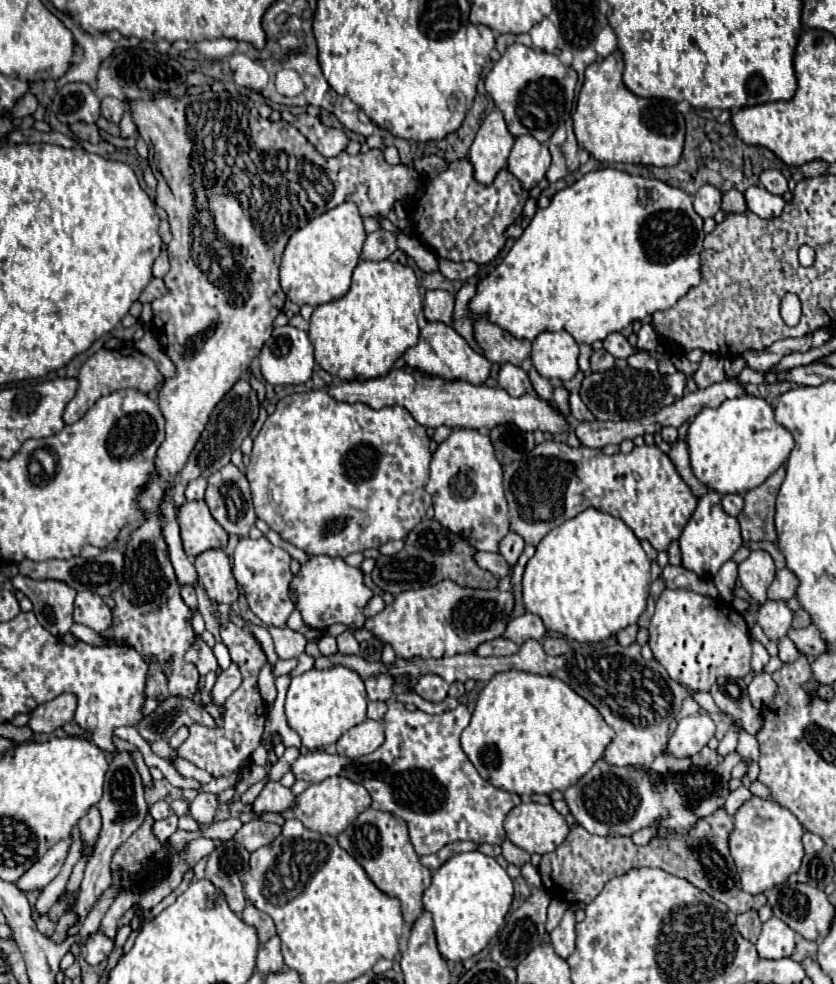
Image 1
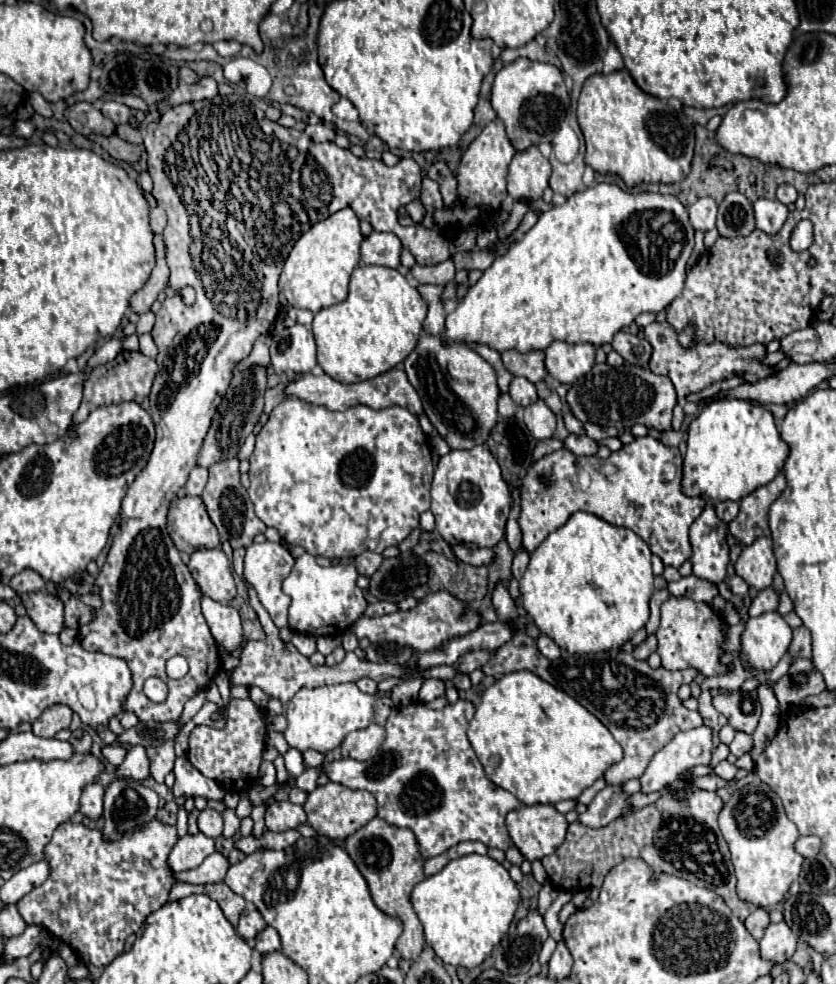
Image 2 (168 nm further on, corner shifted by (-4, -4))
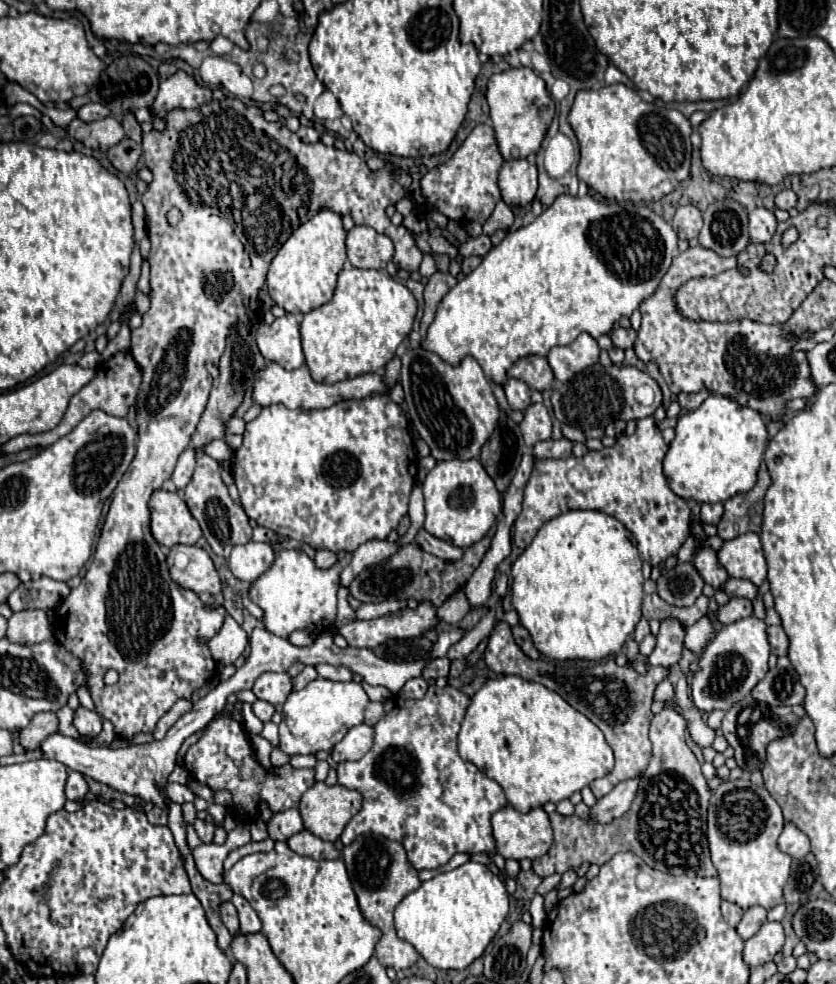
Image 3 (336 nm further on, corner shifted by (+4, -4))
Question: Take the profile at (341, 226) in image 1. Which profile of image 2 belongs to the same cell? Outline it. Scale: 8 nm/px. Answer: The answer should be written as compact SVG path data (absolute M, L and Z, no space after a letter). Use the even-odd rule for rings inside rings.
M343 208L311 226L291 248L279 276L279 290L285 294L287 302L293 308L305 308L313 314L321 308L343 302L347 298L349 276L359 264L361 240L363 234L359 232L359 218L351 208Z

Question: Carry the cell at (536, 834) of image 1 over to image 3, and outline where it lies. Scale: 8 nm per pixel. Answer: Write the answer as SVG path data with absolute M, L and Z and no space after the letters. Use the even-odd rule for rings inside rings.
M505 806L501 810L497 810L491 818L493 824L493 836L497 842L497 850L501 856L505 858L513 858L513 860L523 860L523 858L539 858L543 856L553 842L553 834L551 834L551 826L549 826L549 816L543 808L533 808L529 812L517 812L513 806Z

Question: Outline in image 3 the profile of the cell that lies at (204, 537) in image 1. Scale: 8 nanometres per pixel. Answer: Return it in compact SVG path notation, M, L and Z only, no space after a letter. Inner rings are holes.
M157 490L149 502L151 508L151 532L163 548L175 544L195 544L203 532L199 522L189 512L185 500L177 492Z

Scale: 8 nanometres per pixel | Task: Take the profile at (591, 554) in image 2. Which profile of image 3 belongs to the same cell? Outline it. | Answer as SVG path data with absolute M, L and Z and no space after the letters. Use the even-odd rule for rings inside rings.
M571 510L549 520L533 538L511 570L513 608L519 614L521 626L529 630L541 654L553 660L601 660L621 650L623 642L633 634L641 618L643 574L637 546L625 526L595 510Z

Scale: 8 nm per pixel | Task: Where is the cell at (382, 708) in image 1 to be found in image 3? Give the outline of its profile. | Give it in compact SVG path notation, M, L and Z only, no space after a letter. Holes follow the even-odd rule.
M369 702L369 706L365 708L365 724L375 726L379 722L383 714L383 704L381 702Z

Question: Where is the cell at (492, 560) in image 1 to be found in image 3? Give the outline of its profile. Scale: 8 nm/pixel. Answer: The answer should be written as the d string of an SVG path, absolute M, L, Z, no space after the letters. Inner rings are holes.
M419 530L415 542L429 554L435 554L437 558L441 560L447 560L447 562L453 562L453 560L459 560L461 554L463 554L463 548L457 548L453 544L447 544L435 536L431 536L427 530Z

